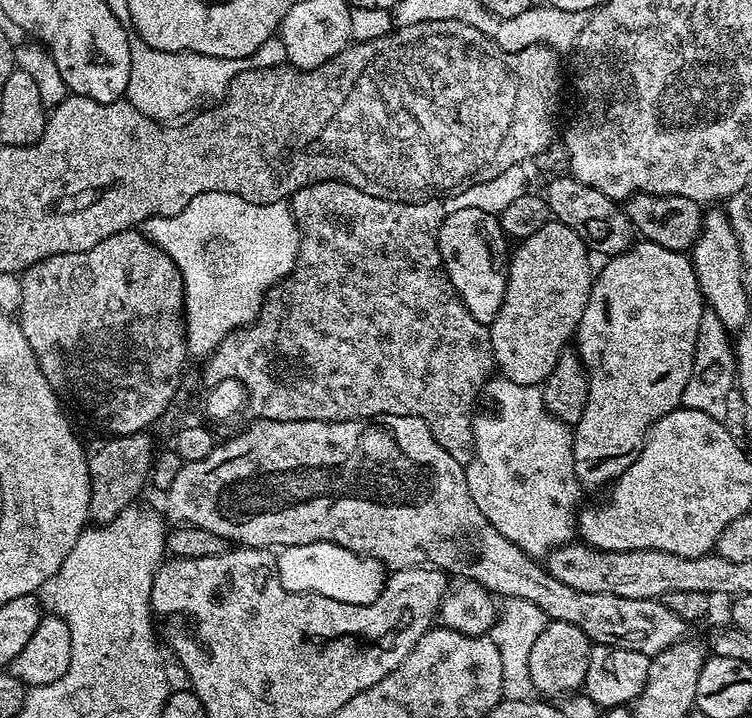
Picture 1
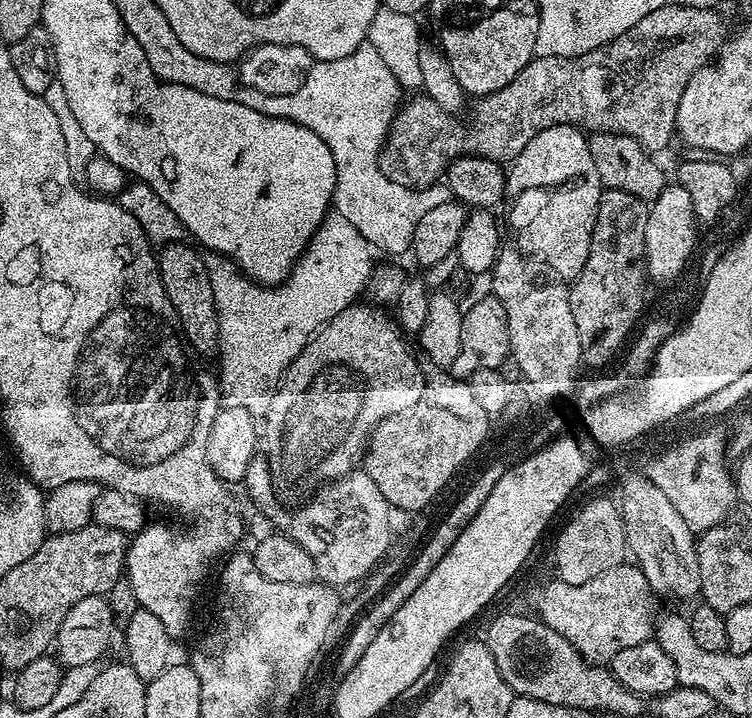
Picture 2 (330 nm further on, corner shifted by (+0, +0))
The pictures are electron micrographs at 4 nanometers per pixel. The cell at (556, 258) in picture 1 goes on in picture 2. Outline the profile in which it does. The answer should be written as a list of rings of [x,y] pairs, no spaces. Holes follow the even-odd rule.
[[[591,184],[577,189],[528,189],[521,196],[515,197],[511,201],[512,209],[508,212],[508,224],[516,235],[515,247],[525,257],[533,261],[541,260],[556,275],[553,277],[557,281],[577,280],[590,254],[601,191],[600,184]]]

